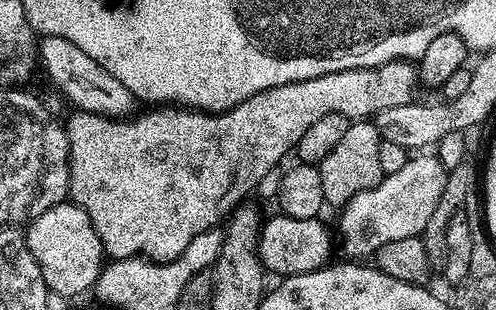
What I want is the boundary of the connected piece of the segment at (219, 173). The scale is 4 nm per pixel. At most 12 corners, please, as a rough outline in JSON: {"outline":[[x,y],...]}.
{"outline":[[410,61],[226,112],[66,119],[108,259],[171,262],[321,116],[411,103]]}

